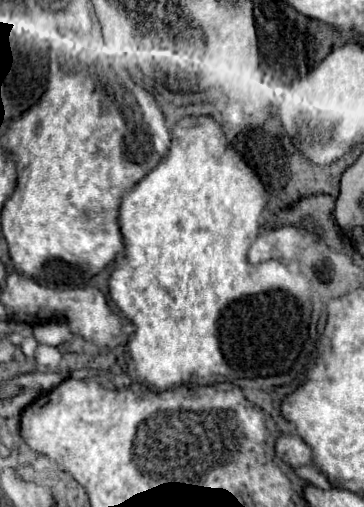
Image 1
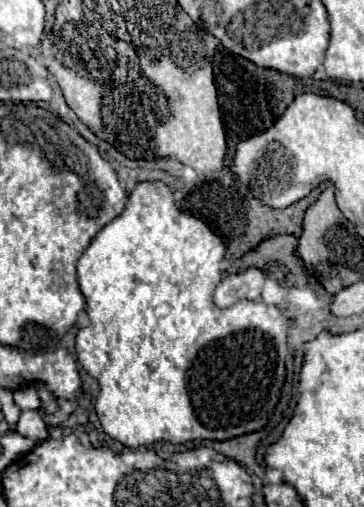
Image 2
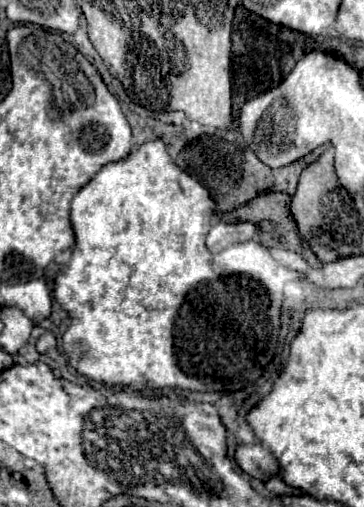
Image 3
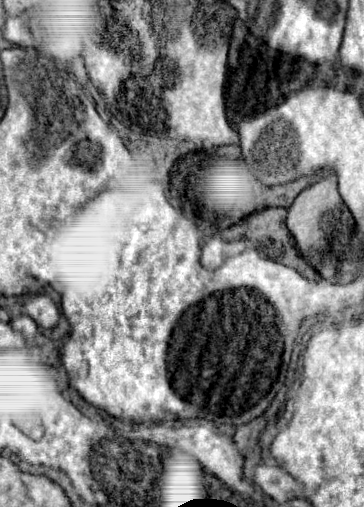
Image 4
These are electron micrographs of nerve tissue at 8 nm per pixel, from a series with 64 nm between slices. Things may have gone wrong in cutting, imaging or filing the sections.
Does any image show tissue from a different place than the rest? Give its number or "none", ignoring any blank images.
none

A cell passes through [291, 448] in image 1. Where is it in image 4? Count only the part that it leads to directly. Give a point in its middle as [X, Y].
[276, 481]

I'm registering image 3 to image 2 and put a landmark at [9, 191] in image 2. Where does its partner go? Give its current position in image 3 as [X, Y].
[16, 112]

